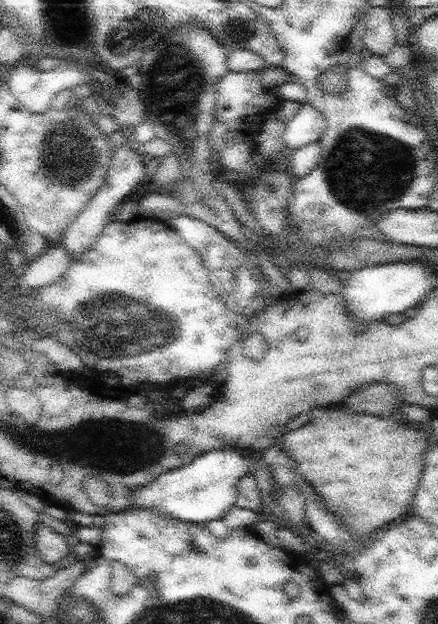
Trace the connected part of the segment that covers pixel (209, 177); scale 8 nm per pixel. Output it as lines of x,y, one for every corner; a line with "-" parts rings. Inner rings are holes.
197,18
197,22
191,20
185,26
171,30
169,38
163,38
147,48
137,62
137,68
141,78
139,98
149,110
149,120
153,122
155,136
161,138
163,144
171,144
171,154
179,156
181,172
183,176
189,176
191,182
195,182
201,200
211,192
213,184
217,184
219,178
219,168
209,152
209,132
215,122
217,84
231,72
227,50
219,44
219,38
215,38
211,30
199,24

